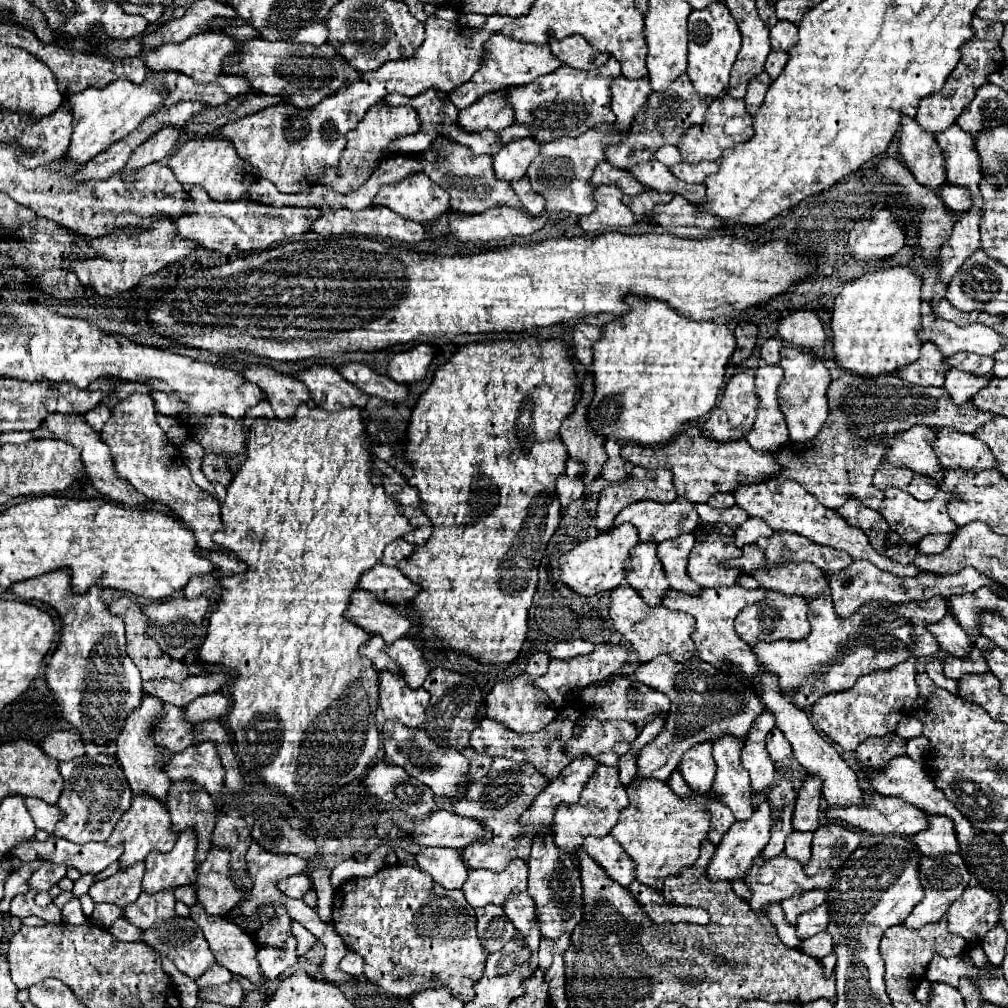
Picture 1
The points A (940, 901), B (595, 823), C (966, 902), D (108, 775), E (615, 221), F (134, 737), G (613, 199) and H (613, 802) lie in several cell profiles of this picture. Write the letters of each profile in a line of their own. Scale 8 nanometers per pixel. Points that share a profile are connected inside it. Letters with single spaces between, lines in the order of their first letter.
A
B H
C
D
E G
F

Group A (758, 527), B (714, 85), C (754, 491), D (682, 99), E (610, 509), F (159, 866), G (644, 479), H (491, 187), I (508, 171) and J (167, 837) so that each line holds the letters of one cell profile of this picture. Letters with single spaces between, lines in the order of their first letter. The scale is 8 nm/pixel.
A
B
C
D
E G
F
H
I
J

